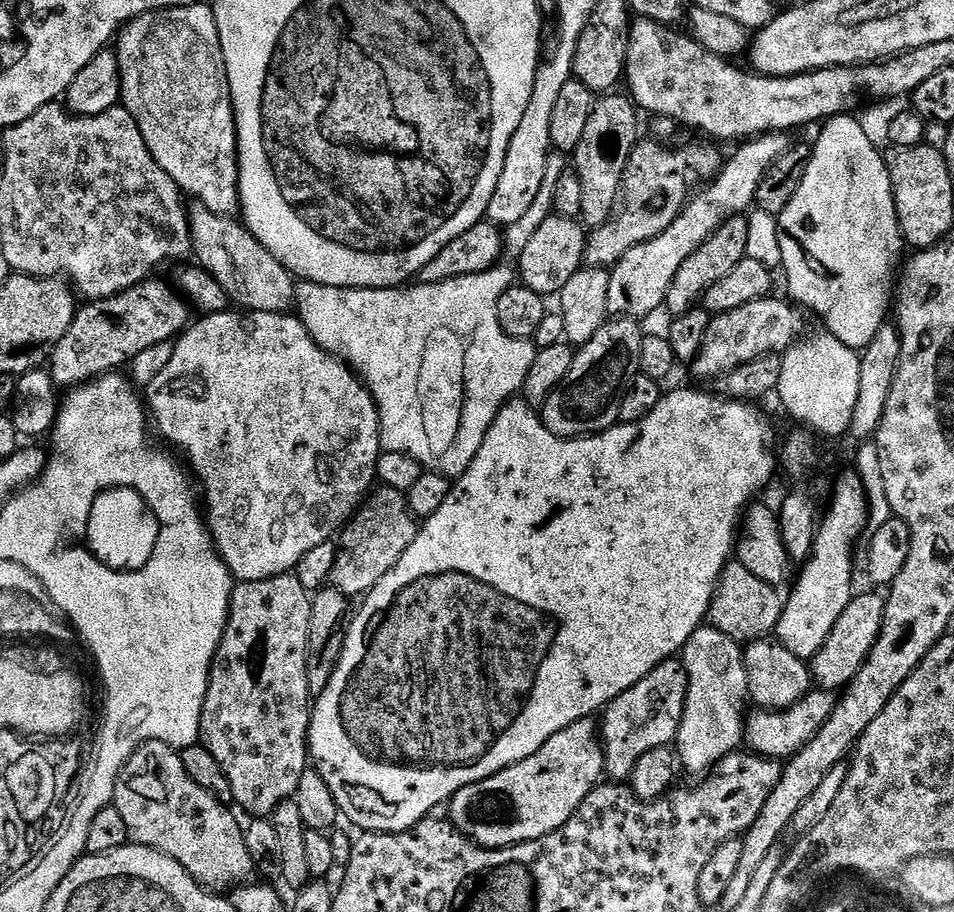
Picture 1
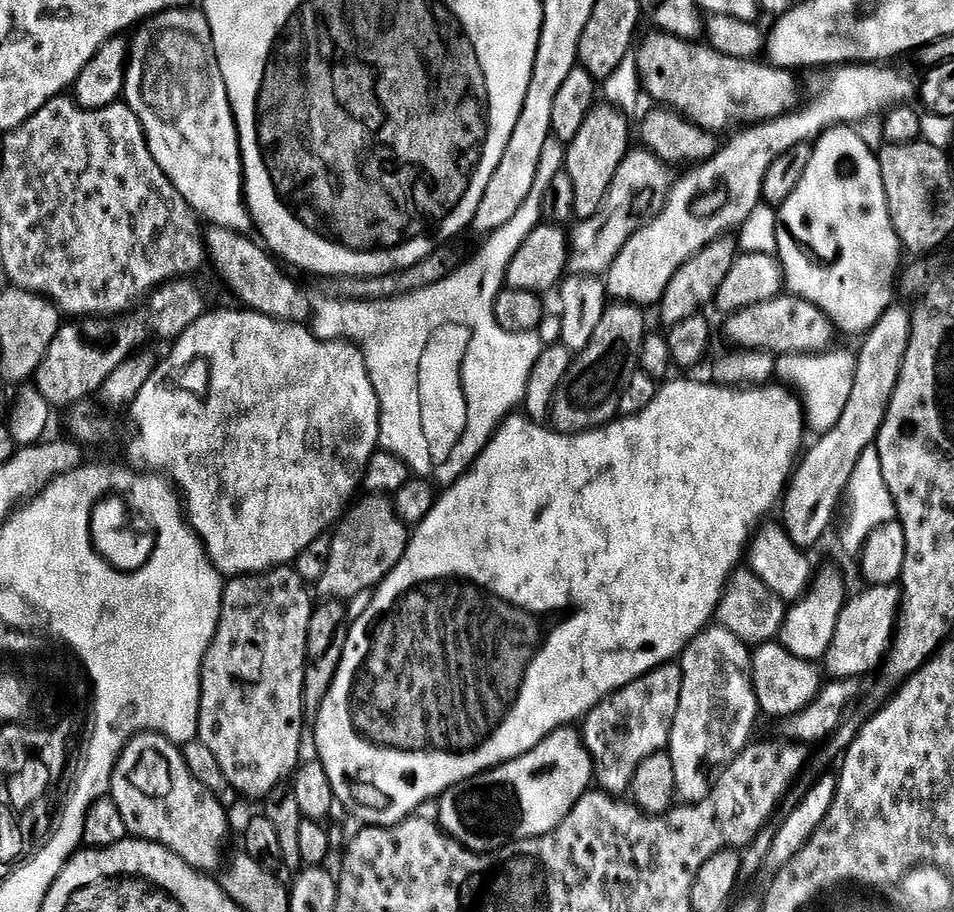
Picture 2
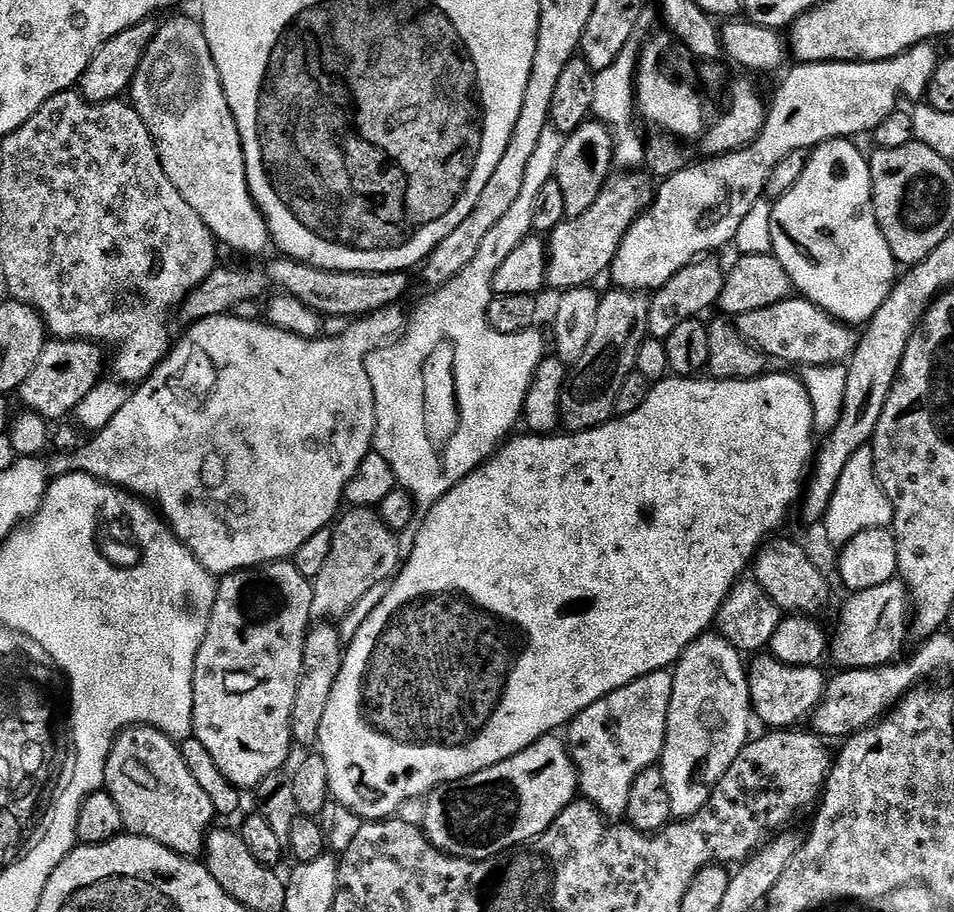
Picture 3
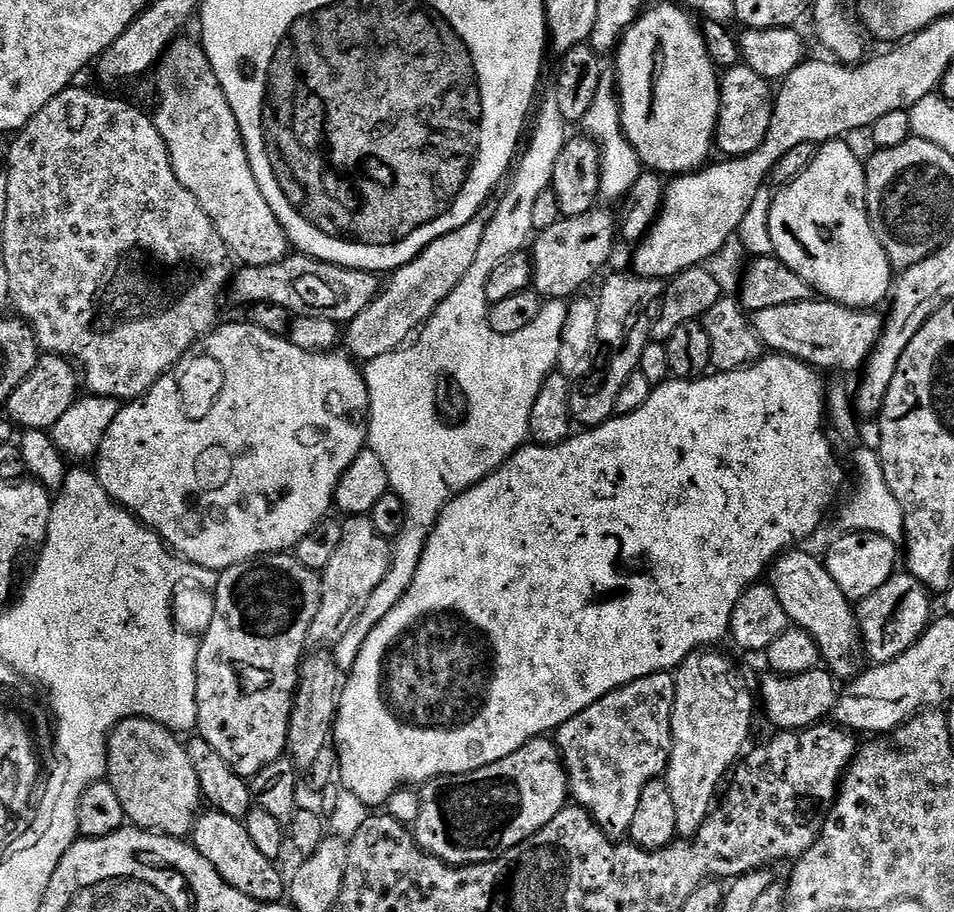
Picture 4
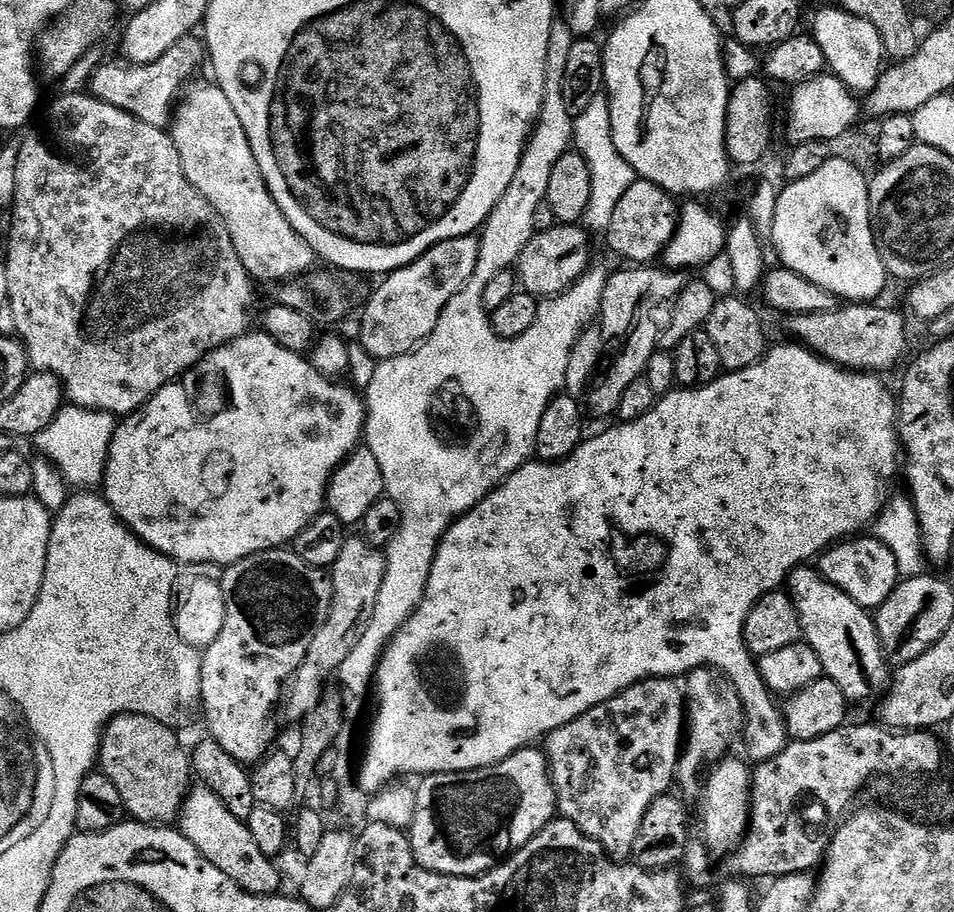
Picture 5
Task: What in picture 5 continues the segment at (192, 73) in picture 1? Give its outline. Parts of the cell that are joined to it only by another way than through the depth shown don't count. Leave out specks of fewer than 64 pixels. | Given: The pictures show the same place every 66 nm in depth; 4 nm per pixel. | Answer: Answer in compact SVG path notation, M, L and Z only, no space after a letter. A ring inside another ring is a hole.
M211 79L199 80L185 87L174 109L170 125L170 135L178 150L178 158L182 158L182 170L186 170L186 178L190 178L190 186L194 186L194 190L198 190L198 194L202 194L202 198L206 198L206 202L214 206L226 230L230 230L234 250L238 250L238 258L242 258L242 266L246 266L248 275L253 281L283 282L295 280L297 276L313 271L315 264L312 263L317 263L318 257L310 245L297 234L294 226L286 222L286 214L278 210L278 202L274 202L262 178L262 170L258 170L254 150L250 150L246 130L242 130L242 122L238 122L238 114L234 114L234 106L230 106L230 98L226 98L220 85Z

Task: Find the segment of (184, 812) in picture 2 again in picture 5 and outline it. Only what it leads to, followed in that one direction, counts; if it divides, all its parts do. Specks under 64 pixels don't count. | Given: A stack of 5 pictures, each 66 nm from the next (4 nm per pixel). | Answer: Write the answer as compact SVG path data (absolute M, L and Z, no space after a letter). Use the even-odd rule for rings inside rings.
M129 712L116 716L104 727L98 768L106 778L110 778L110 782L114 782L118 794L122 794L124 811L133 821L153 826L177 823L194 773L189 753L186 748L184 752L176 736L179 735L162 722Z

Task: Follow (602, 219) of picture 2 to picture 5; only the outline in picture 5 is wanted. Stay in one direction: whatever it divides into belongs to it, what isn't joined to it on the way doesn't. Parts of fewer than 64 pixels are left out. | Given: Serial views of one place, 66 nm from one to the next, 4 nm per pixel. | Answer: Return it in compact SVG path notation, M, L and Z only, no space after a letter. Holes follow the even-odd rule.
M556 224L545 232L532 235L514 265L519 287L537 298L562 295L593 263L588 237L589 233L583 227L574 224Z

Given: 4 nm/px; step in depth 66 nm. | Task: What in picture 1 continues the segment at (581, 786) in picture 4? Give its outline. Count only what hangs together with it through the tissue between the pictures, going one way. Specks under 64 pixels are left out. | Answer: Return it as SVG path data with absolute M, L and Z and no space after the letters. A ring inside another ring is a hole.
M669 658L650 670L650 674L646 674L634 686L630 686L630 690L613 698L603 709L604 721L598 724L598 740L602 745L605 773L613 781L627 781L642 754L675 741L687 693L688 679L683 663L679 659Z

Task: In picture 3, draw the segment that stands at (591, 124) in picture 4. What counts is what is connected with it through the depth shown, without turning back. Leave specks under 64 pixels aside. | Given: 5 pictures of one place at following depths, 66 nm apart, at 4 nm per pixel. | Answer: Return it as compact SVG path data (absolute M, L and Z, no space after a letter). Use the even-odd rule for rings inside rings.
M646 2L641 13L638 14L637 22L633 25L629 41L622 46L621 54L618 54L613 65L597 72L595 76L594 102L591 103L592 116L601 124L607 125L612 133L613 163L622 170L636 170L644 164L646 142L644 138L640 138L634 124L636 123L635 76L636 69L639 67L640 55L657 31L659 22L659 7L655 3Z

